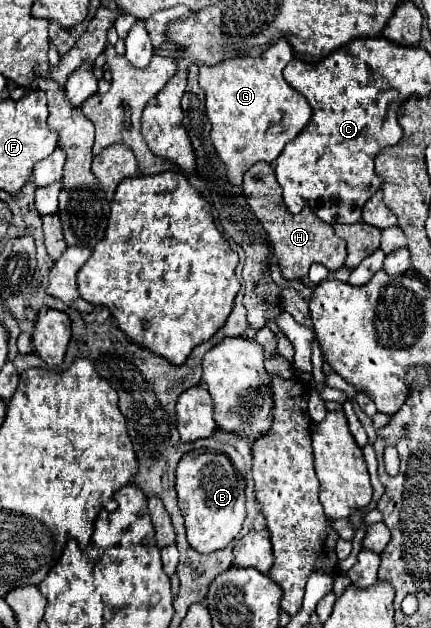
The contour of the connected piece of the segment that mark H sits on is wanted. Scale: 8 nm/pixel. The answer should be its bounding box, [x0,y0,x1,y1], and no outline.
[243,162,345,280]

